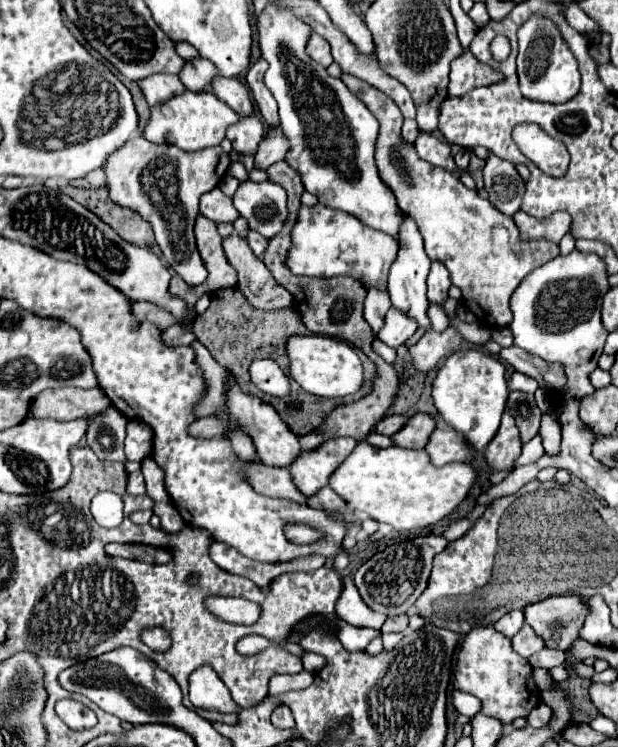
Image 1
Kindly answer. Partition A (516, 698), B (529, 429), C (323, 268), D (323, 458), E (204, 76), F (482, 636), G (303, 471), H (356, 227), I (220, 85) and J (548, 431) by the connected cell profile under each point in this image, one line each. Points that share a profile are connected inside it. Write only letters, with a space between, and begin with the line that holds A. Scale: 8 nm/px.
A F
B
C H
D G
E
I
J

